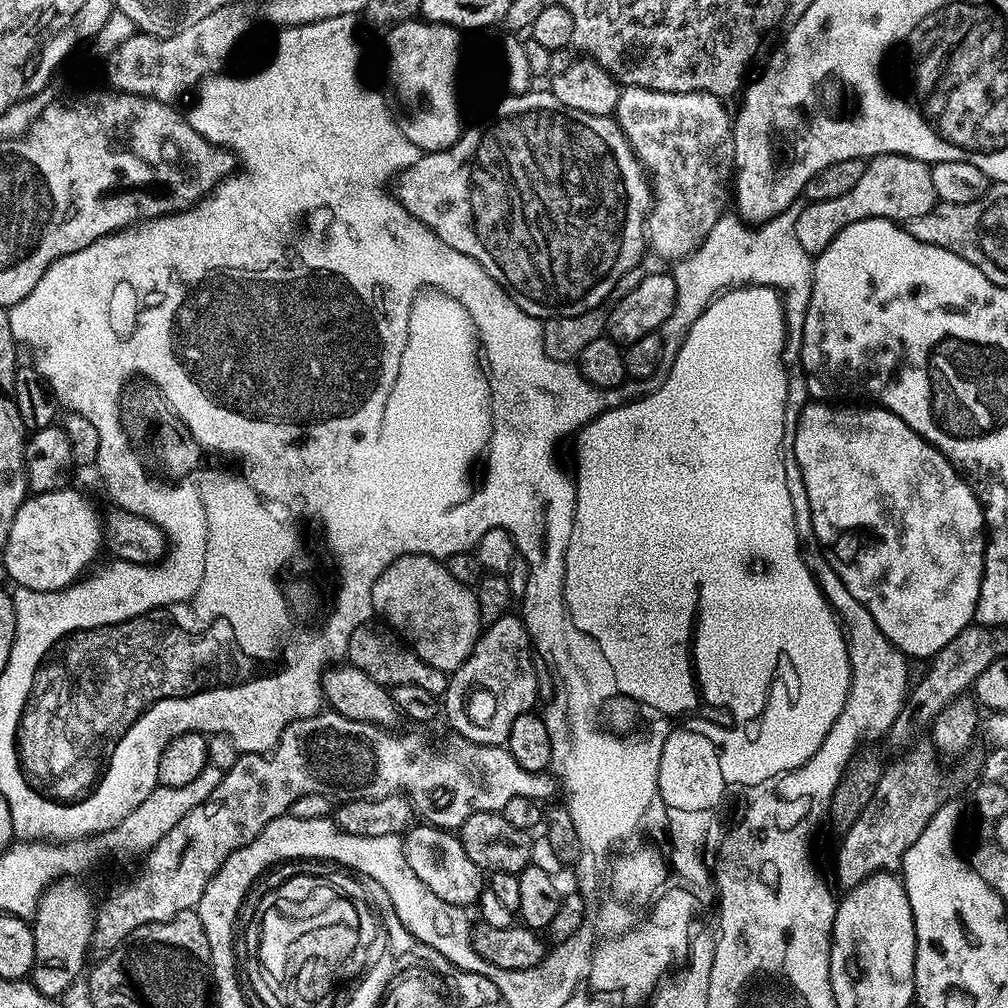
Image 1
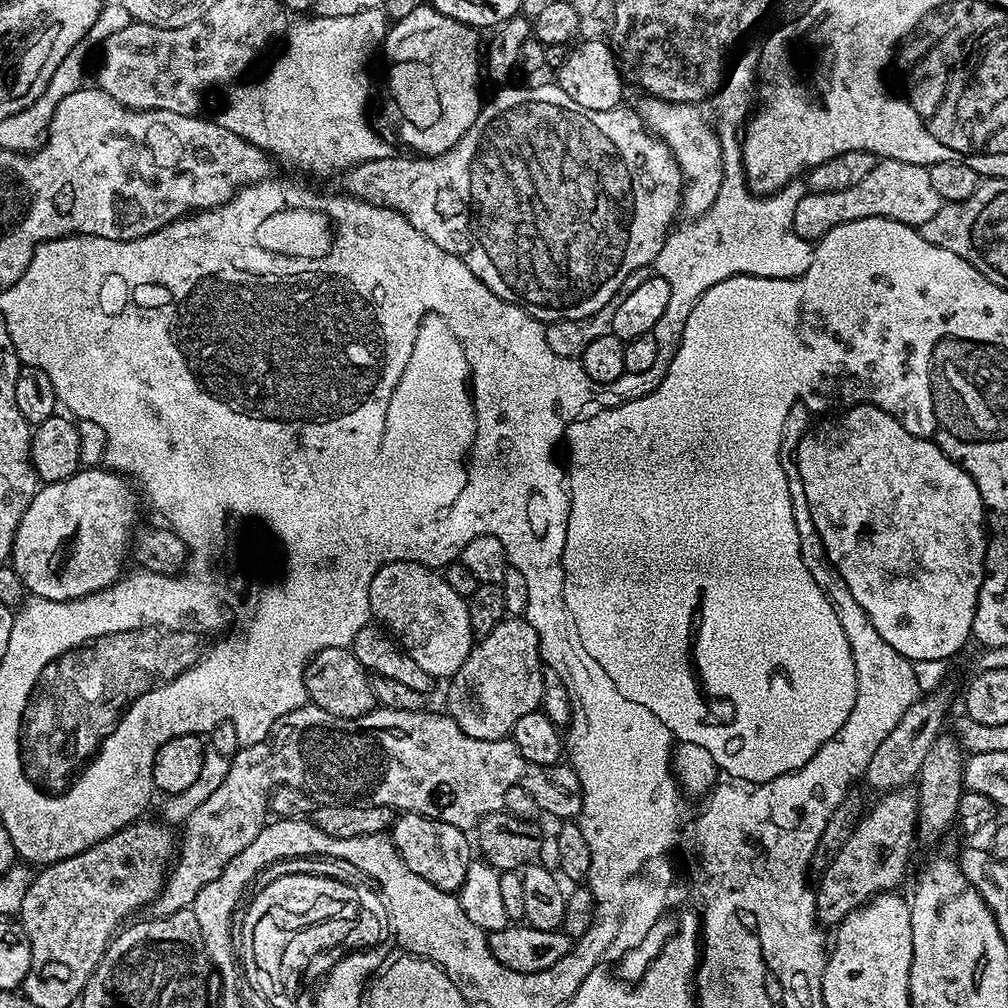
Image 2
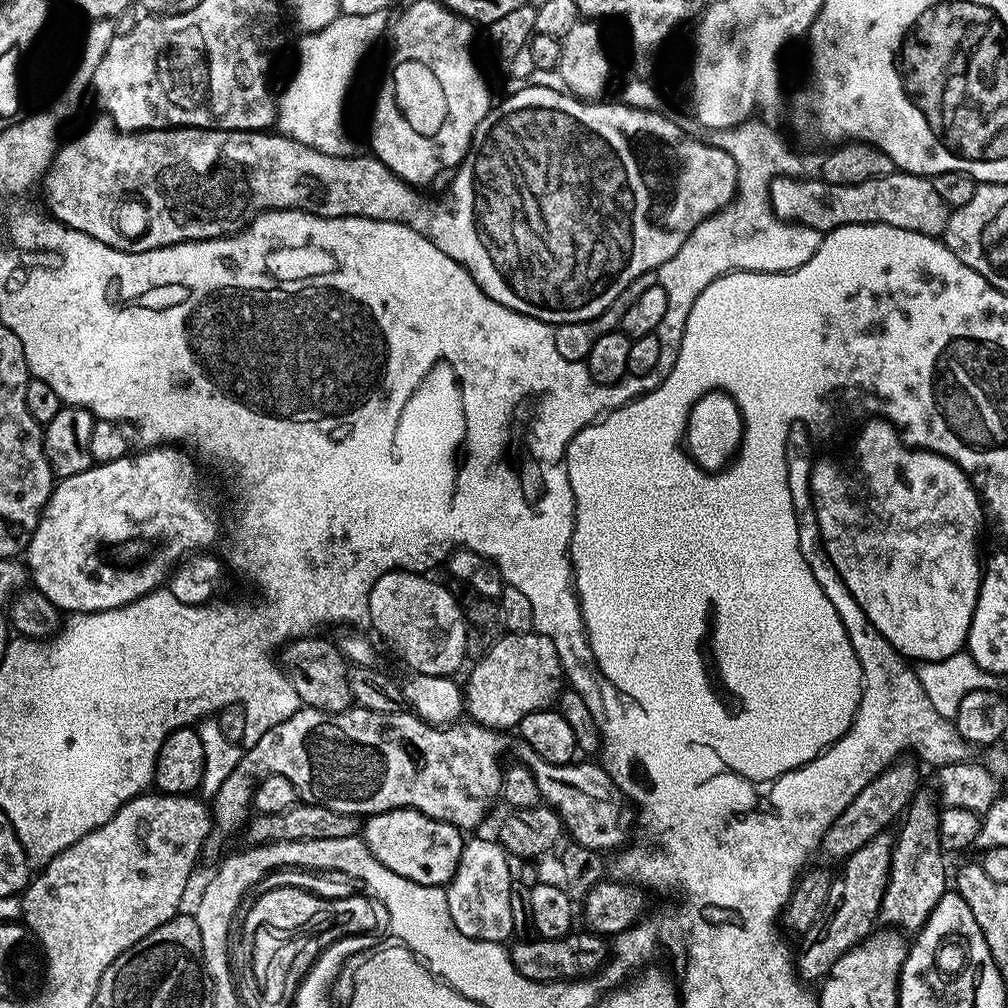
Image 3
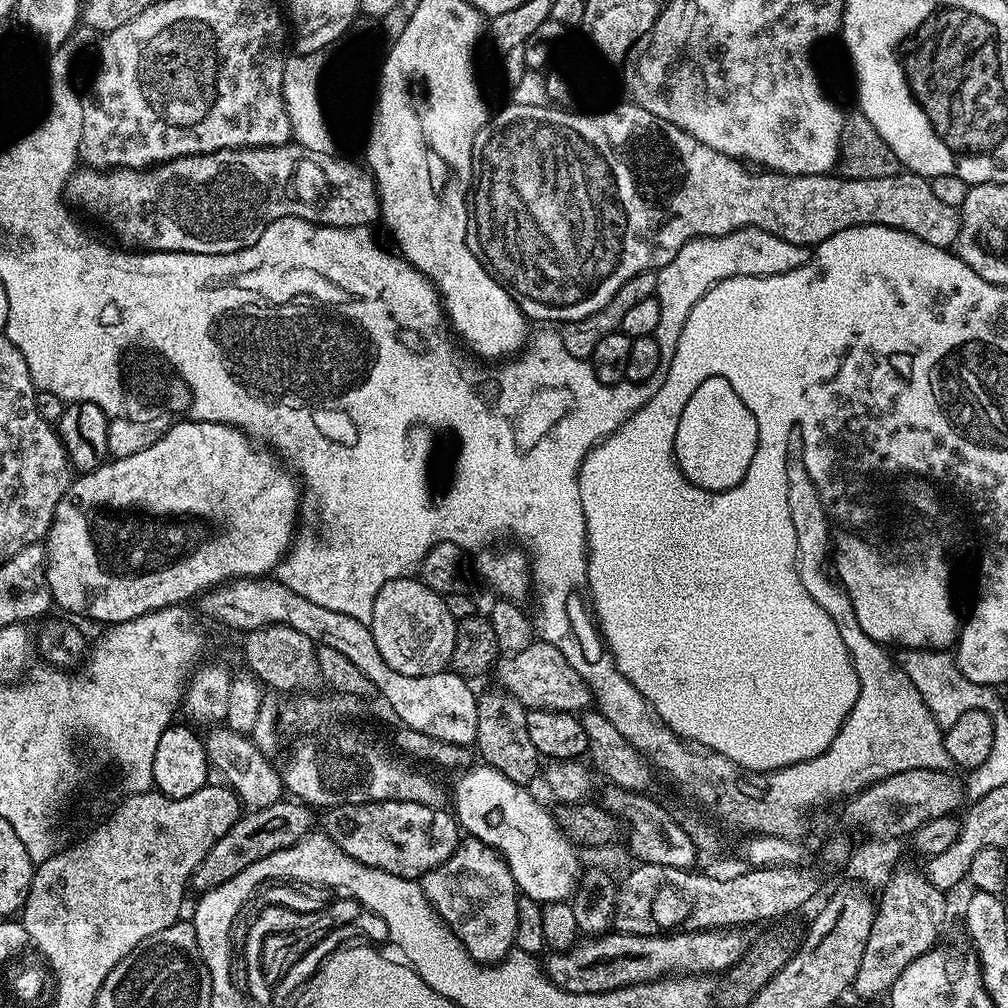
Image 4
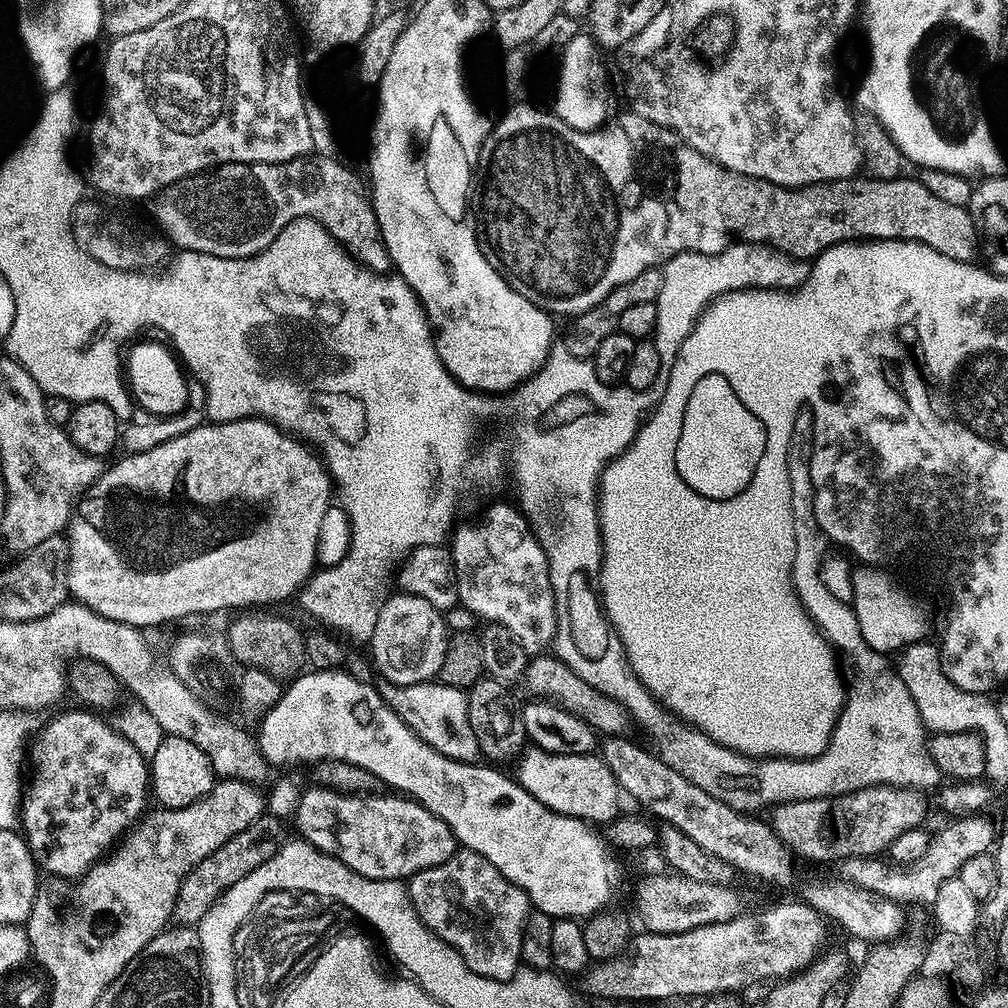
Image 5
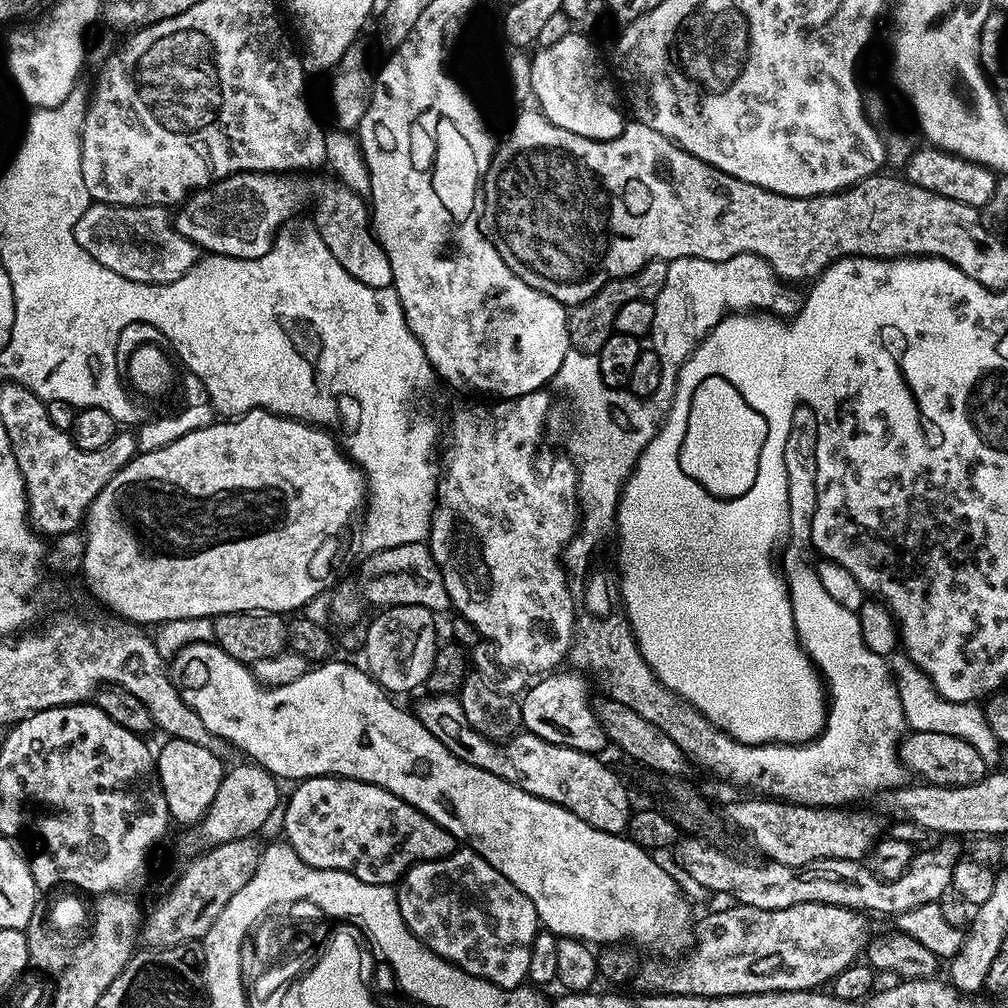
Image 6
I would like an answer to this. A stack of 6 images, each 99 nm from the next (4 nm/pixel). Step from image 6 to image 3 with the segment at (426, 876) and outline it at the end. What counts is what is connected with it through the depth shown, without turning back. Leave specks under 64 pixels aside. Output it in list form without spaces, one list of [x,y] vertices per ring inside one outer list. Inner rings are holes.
[[[465,839],[462,858],[452,880],[446,885],[446,902],[450,906],[450,918],[454,918],[454,926],[458,926],[466,938],[504,944],[512,936],[514,926],[510,914],[510,890],[514,877],[508,865],[508,852],[501,843],[492,840]]]

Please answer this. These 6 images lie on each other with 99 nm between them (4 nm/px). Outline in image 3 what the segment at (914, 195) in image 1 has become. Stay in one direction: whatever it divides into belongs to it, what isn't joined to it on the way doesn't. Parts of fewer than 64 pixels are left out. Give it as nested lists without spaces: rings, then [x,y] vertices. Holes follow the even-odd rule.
[[[895,171],[886,178],[874,178],[857,184],[831,184],[819,178],[781,178],[770,189],[772,211],[781,218],[803,224],[805,228],[817,228],[827,234],[847,224],[885,224],[902,230],[914,230],[918,234],[939,237],[948,221],[949,207],[938,198],[931,179],[913,176],[910,172]]]

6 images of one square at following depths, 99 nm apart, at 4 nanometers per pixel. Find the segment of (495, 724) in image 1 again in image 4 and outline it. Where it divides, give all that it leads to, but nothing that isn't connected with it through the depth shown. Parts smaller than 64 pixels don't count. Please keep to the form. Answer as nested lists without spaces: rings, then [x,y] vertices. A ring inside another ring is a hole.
[[[541,639],[525,649],[505,655],[495,665],[494,676],[500,679],[499,687],[528,710],[537,708],[576,714],[593,703],[592,692],[586,686],[582,674],[578,674],[578,670],[566,662],[558,646],[550,646]]]

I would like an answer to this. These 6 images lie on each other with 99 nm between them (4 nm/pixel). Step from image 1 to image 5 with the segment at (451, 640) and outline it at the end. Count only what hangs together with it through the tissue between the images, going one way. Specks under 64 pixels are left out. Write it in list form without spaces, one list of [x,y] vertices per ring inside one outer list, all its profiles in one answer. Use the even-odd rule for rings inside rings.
[[[407,590],[399,594],[401,596],[389,595],[380,608],[378,626],[374,626],[370,641],[372,656],[384,671],[383,679],[395,684],[423,684],[439,677],[450,631],[445,623],[445,613],[426,602],[426,598]]]

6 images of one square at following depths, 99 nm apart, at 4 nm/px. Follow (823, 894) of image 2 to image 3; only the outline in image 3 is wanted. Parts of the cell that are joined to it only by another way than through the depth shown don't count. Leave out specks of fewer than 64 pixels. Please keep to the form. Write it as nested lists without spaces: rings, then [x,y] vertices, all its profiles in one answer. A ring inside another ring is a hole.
[[[888,834],[873,837],[850,854],[843,861],[844,869],[831,877],[829,897],[826,898],[823,912],[808,932],[803,933],[801,940],[804,941],[800,944],[800,952],[798,948],[798,972],[805,981],[823,981],[832,967],[840,961],[842,954],[872,935],[878,924],[883,894],[888,884],[893,841],[893,837],[888,837]]]

